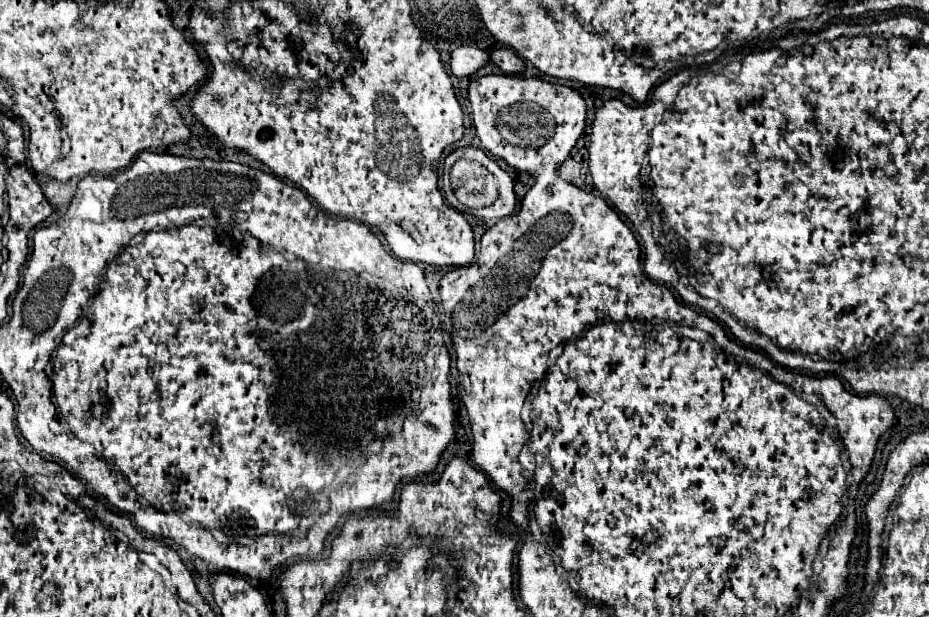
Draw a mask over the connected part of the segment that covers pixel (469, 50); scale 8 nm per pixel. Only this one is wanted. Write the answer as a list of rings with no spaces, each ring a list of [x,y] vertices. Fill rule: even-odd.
[[[461,46],[451,52],[449,68],[455,76],[469,76],[477,72],[481,66],[485,66],[489,60],[489,54],[485,54],[477,46]]]

